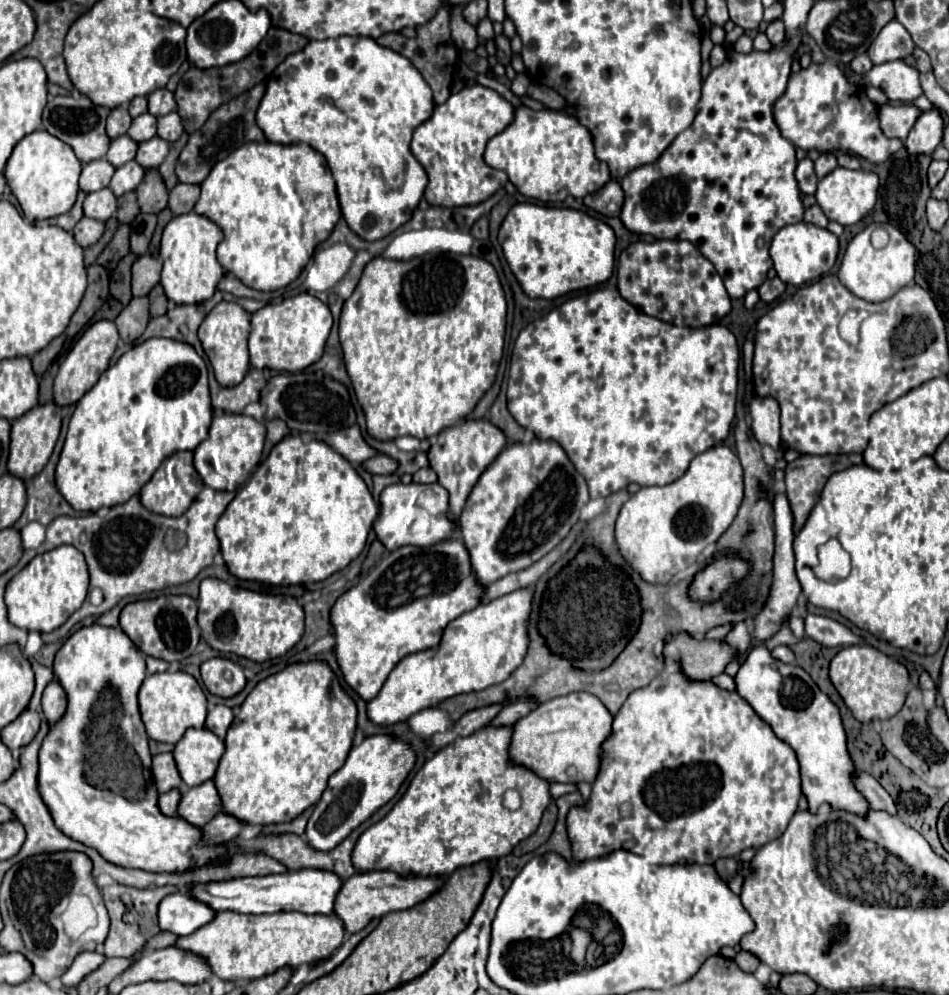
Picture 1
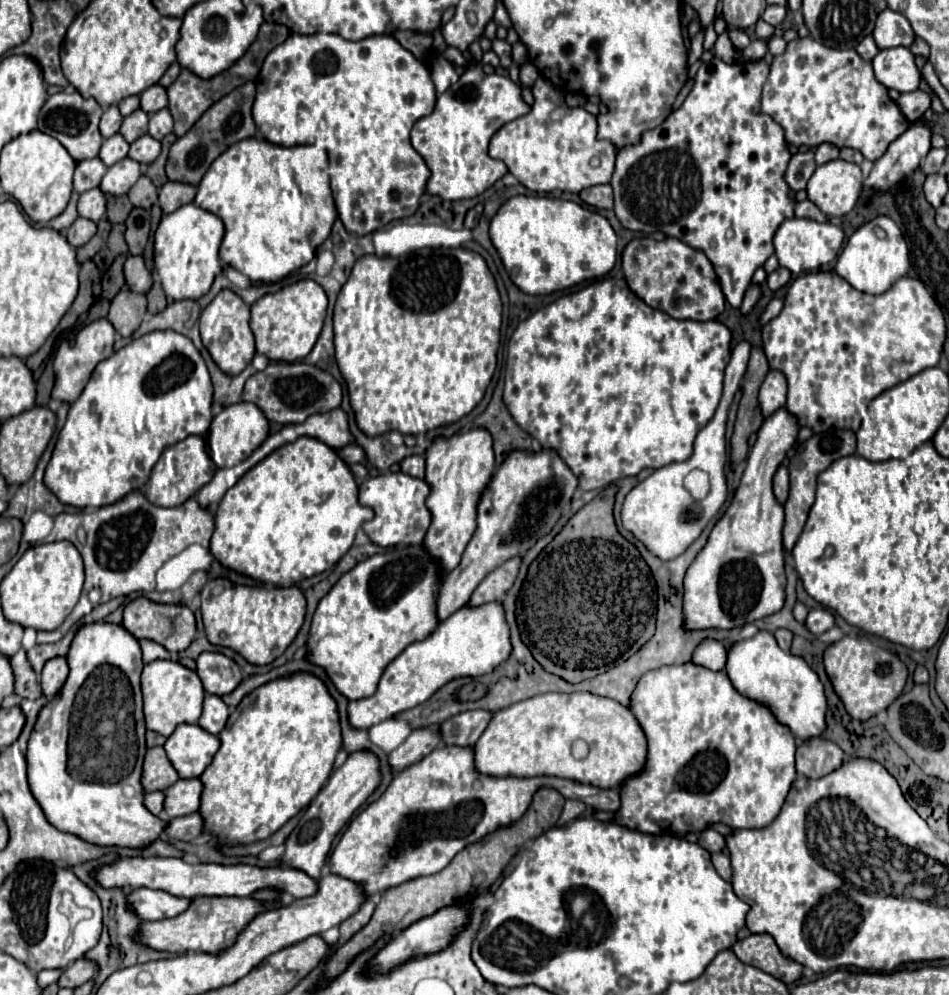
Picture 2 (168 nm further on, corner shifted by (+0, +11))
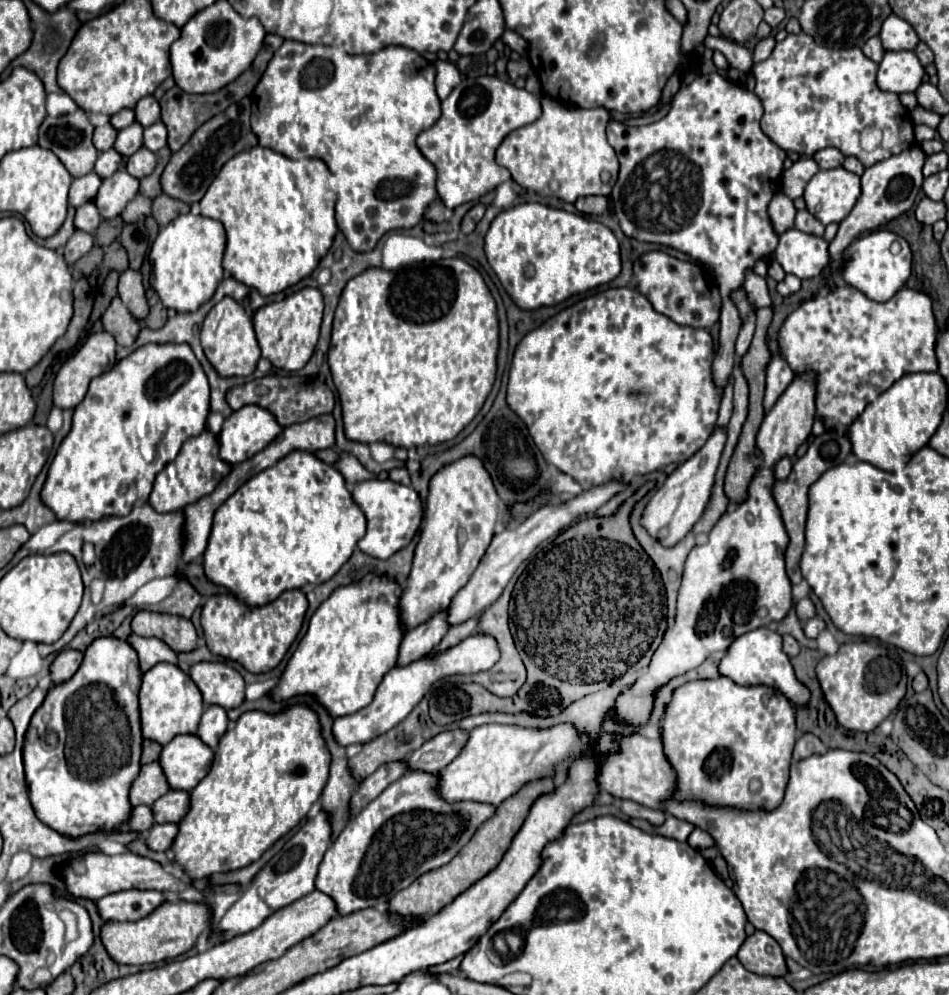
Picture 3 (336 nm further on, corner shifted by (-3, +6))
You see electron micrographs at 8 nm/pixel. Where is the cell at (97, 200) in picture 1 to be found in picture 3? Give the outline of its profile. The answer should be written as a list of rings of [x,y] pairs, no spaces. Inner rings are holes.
[[[87,202],[77,208],[75,214],[75,228],[85,230],[85,232],[95,232],[97,226],[101,224],[101,214],[93,202]]]

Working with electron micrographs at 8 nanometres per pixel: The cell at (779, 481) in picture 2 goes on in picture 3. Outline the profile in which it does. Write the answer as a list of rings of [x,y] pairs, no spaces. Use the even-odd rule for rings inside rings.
[[[781,458],[775,464],[775,478],[777,480],[787,480],[787,476],[791,474],[791,460],[789,458]]]

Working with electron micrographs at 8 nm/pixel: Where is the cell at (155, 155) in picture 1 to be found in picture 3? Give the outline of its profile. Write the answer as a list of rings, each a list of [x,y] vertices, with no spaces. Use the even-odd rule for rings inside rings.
[[[143,146],[143,148],[139,148],[133,156],[127,158],[125,168],[127,168],[127,172],[129,172],[131,176],[135,176],[135,178],[145,178],[147,174],[153,172],[155,162],[157,162],[155,152],[151,152],[151,150],[147,150],[147,148]]]

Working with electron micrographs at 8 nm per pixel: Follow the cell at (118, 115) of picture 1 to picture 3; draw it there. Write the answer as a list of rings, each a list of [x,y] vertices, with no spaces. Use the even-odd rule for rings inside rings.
[[[105,124],[105,126],[95,128],[93,144],[99,152],[103,152],[103,150],[109,150],[115,144],[115,138],[117,138],[117,130],[111,124]]]

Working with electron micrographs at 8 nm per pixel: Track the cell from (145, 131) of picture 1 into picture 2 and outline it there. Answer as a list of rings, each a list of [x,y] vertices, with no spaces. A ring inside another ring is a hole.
[[[136,109],[132,115],[128,115],[124,121],[122,121],[122,127],[120,127],[120,135],[132,143],[136,141],[138,137],[146,135],[148,131],[148,115],[142,111],[142,109]]]

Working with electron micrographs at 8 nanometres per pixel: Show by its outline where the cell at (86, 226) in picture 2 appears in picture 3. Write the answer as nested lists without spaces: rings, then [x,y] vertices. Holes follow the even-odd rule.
[[[75,230],[75,234],[69,238],[69,242],[63,248],[63,256],[69,264],[75,264],[81,256],[85,256],[91,246],[95,244],[95,238],[83,230]]]

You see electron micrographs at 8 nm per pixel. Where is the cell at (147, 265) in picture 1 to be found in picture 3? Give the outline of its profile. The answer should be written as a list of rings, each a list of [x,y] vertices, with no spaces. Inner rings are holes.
[[[131,268],[121,272],[121,278],[119,278],[119,298],[125,302],[129,312],[143,324],[143,320],[145,320],[145,316],[149,312],[149,304],[147,304],[147,298],[145,298],[141,272],[131,270]]]

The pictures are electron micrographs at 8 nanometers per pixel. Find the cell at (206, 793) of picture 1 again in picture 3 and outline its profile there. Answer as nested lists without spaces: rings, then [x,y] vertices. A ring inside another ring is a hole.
[[[169,790],[165,796],[161,796],[153,804],[155,822],[159,822],[159,824],[163,824],[163,822],[181,822],[185,818],[185,814],[189,812],[189,806],[191,806],[189,792]]]

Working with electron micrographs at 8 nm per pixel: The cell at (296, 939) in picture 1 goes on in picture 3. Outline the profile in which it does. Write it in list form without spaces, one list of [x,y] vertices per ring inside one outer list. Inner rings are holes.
[[[165,902],[153,914],[137,922],[105,922],[101,928],[101,940],[109,956],[119,964],[155,964],[163,960],[173,960],[189,952],[199,934],[211,930],[213,912],[207,904],[199,902]]]

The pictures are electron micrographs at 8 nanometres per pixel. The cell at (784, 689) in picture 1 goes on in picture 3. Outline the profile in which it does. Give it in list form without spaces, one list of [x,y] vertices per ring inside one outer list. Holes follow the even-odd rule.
[[[757,628],[739,636],[729,648],[727,654],[719,662],[719,672],[731,678],[739,686],[769,686],[779,690],[791,704],[797,708],[807,708],[811,700],[811,690],[797,680],[789,656],[781,650],[781,636],[769,628]]]

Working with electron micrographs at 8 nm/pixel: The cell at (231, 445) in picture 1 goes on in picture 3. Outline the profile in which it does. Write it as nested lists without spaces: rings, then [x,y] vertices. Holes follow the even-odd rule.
[[[243,406],[233,412],[219,434],[219,458],[227,464],[239,464],[255,456],[281,432],[275,418],[261,406]]]

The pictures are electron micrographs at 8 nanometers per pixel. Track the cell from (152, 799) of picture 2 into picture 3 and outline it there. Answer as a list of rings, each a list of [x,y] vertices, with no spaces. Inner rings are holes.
[[[137,806],[137,808],[133,808],[133,812],[131,812],[131,820],[129,820],[129,824],[127,824],[127,830],[139,832],[139,834],[143,836],[143,834],[147,834],[147,830],[151,830],[153,824],[155,824],[153,808],[151,808],[151,806]]]

